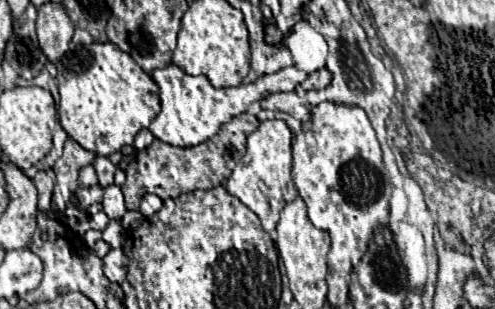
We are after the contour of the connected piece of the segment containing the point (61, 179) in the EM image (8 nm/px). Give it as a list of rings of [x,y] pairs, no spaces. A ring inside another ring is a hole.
[[[68,138],[64,144],[64,154],[54,164],[56,174],[55,188],[52,196],[52,210],[58,214],[70,206],[69,200],[78,190],[78,170],[92,164],[96,158],[94,152],[82,148],[76,140]]]

